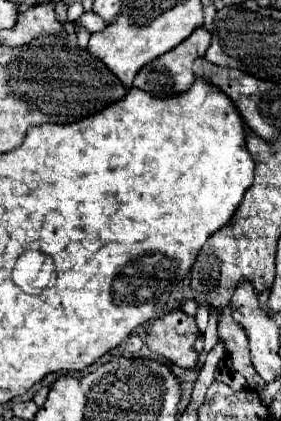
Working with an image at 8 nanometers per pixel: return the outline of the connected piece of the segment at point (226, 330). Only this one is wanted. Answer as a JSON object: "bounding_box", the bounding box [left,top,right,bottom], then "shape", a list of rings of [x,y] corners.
{"bounding_box":[218,305,264,391],"shape":[[[228,305],[220,311],[218,337],[222,341],[226,341],[226,345],[228,345],[228,357],[232,361],[232,367],[238,373],[244,371],[248,387],[252,387],[256,391],[264,389],[264,381],[260,381],[258,373],[252,369],[252,361],[250,361],[250,353],[248,353],[248,335],[244,333],[244,329],[236,321],[232,321]]]}

